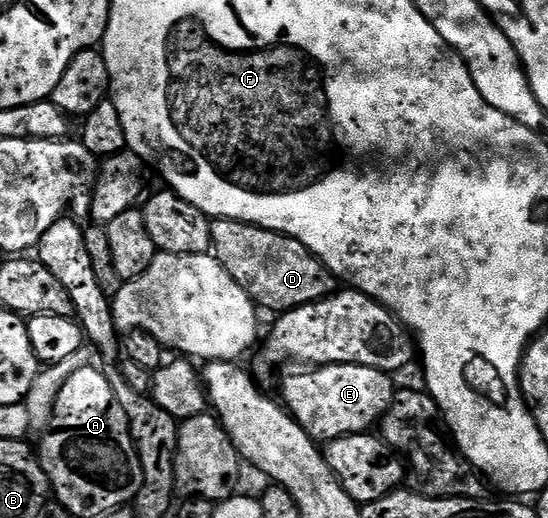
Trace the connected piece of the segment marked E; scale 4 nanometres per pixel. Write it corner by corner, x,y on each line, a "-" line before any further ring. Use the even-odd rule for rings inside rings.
324,364
310,370
299,370
283,380
282,403
288,412
295,417
302,428
316,441
330,442
342,436
352,436
354,432
367,432
380,423
384,414
390,410
397,399
397,387
392,373
374,368
372,364

